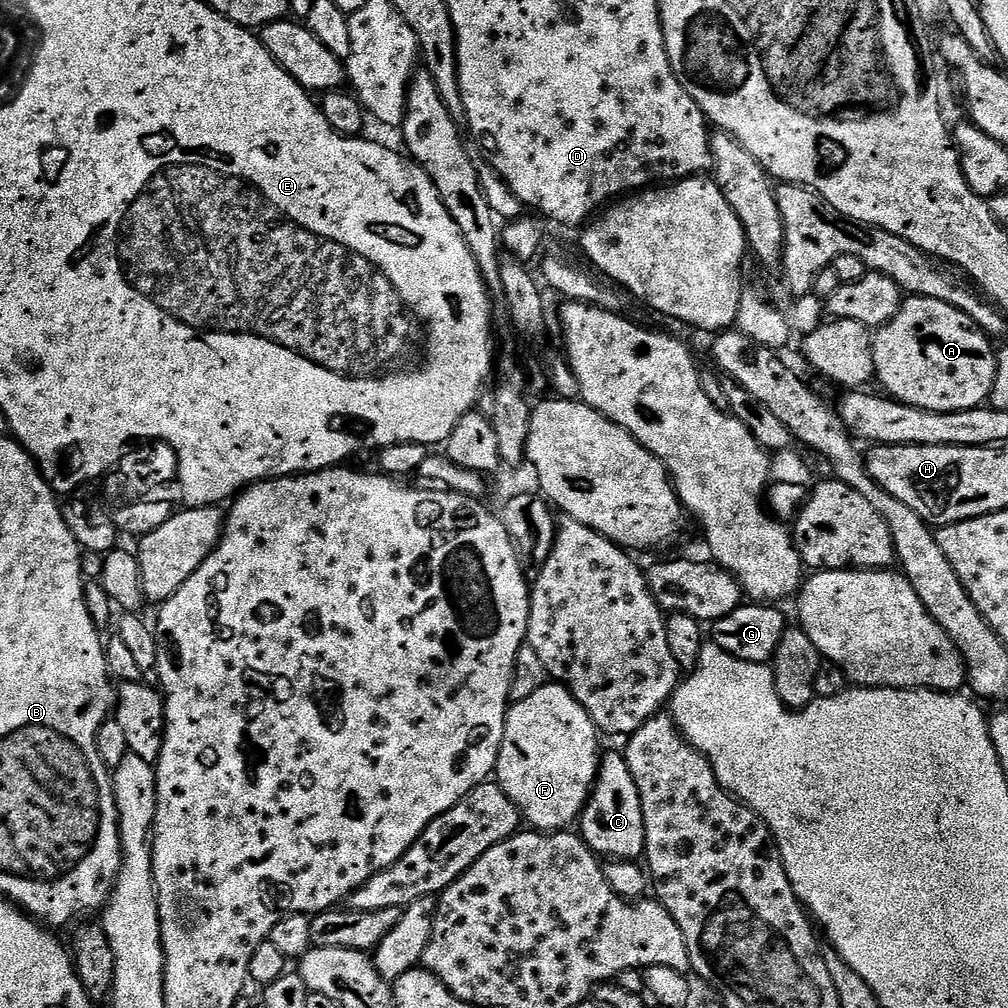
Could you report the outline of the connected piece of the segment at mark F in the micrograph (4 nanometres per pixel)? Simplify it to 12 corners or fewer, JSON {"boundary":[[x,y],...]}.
{"boundary":[[559,682],[509,707],[494,776],[533,829],[571,829],[602,736]]}

